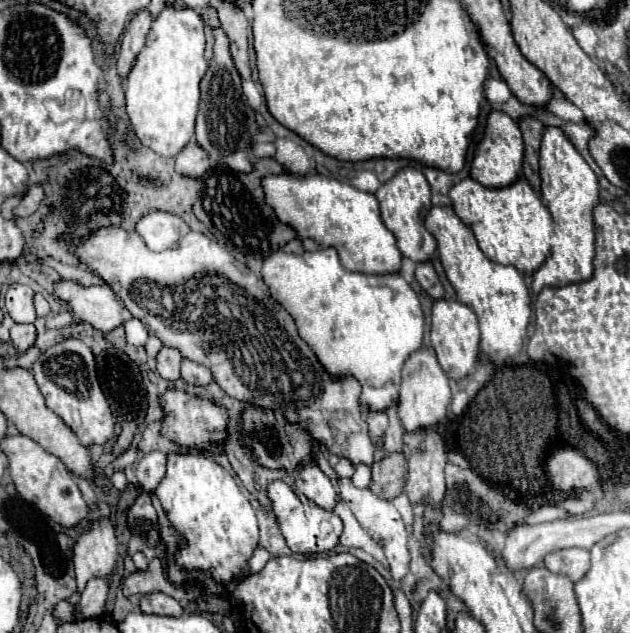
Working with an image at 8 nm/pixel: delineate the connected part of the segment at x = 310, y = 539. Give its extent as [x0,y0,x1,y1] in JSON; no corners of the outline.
[268,481,342,553]

